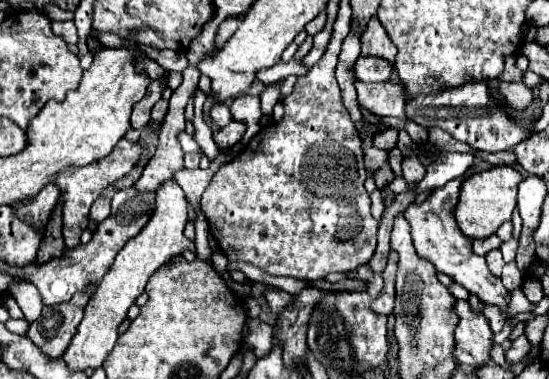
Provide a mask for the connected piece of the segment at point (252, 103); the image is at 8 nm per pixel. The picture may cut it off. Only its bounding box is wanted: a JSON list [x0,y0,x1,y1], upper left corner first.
[230,95,262,143]

